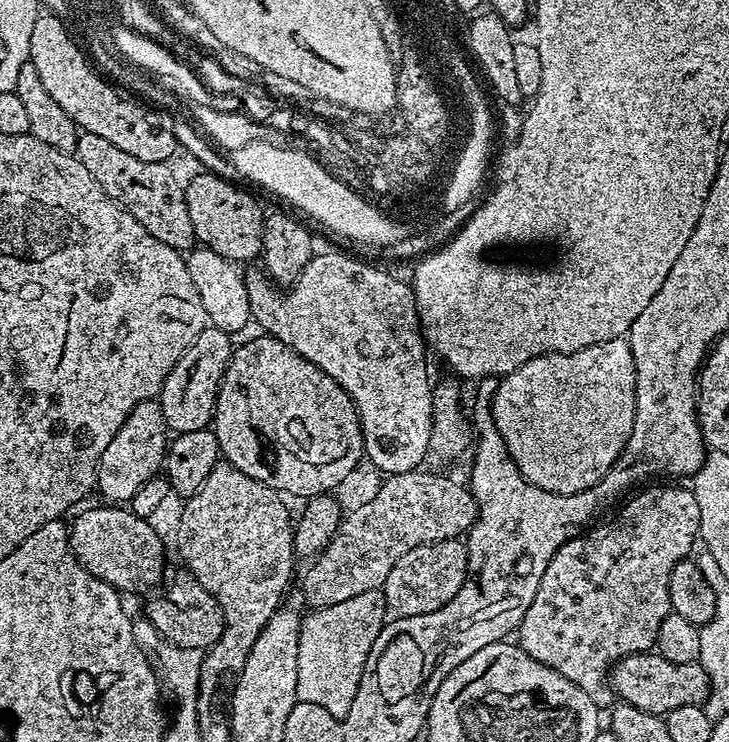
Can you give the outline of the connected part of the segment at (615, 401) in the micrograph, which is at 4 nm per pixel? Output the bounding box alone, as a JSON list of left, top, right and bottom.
[492,336,636,494]

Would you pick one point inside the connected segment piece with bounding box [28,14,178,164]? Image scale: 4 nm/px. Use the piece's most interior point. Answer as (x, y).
(95, 105)

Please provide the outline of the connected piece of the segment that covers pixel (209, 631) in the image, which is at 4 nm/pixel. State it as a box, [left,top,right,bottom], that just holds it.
[146,566,224,650]

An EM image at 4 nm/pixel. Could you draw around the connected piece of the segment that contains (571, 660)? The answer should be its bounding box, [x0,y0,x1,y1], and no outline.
[518,482,700,706]

